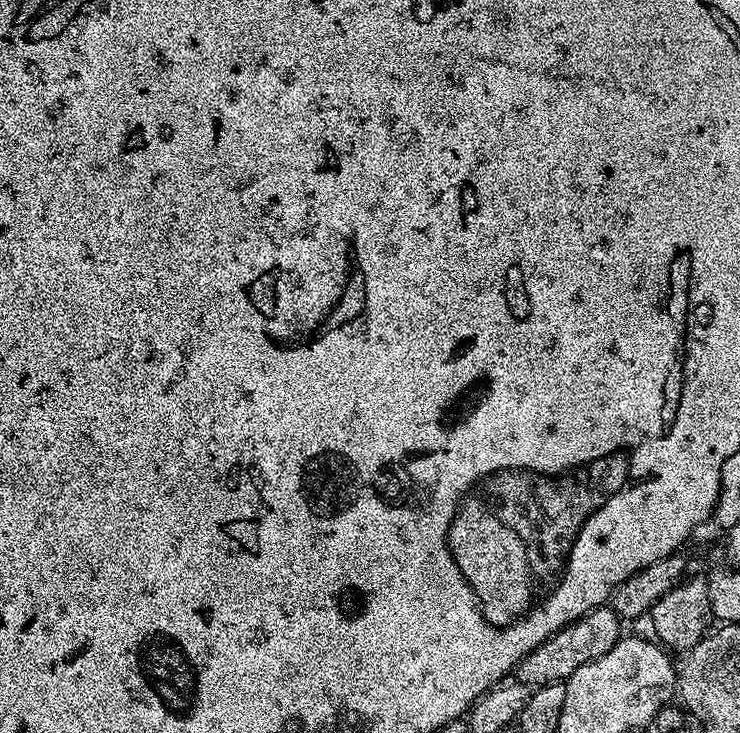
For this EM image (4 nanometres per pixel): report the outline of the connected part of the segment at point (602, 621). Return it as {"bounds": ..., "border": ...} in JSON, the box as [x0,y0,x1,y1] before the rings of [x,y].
{"bounds":[514,606,622,686],"border":[[[601,606],[590,610],[573,624],[556,632],[556,635],[546,638],[542,646],[538,646],[522,662],[515,665],[514,676],[517,681],[527,686],[541,684],[563,684],[578,670],[578,666],[586,666],[586,662],[594,662],[594,658],[602,658],[622,638],[620,632],[622,619],[612,606]]]}

